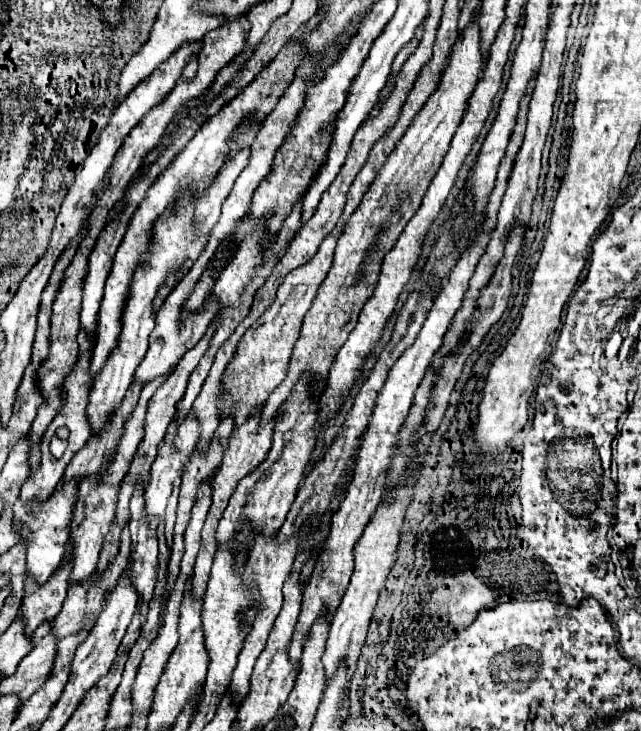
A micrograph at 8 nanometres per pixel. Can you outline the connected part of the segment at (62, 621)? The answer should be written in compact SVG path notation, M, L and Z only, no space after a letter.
M124 528L122 532L122 540L120 540L120 552L118 552L118 558L112 562L112 568L108 572L104 572L104 576L100 576L100 580L96 580L96 584L90 584L88 580L84 580L84 584L80 586L72 586L68 590L68 596L64 600L64 606L62 610L58 612L58 616L52 620L52 636L56 640L60 638L66 638L66 636L74 636L74 634L80 634L82 630L92 630L96 626L96 620L102 612L102 606L104 606L104 598L108 592L112 592L112 586L118 584L118 576L122 574L124 570L124 560L128 560L128 528Z

